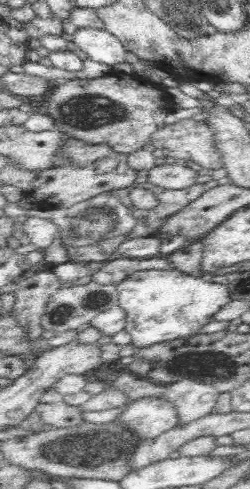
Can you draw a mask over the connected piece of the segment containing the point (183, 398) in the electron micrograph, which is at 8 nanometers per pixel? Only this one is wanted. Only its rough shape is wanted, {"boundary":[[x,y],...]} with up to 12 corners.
{"boundary":[[203,382],[168,384],[163,397],[185,426],[213,413],[219,393]]}

